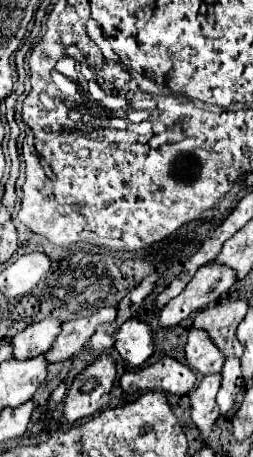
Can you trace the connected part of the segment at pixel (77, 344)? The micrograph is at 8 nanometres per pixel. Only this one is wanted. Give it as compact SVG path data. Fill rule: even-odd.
M101 308L97 314L89 318L79 318L61 324L61 332L55 336L53 346L45 352L47 362L61 362L75 356L81 348L85 348L87 340L93 336L99 324L113 322L117 316L117 308Z

